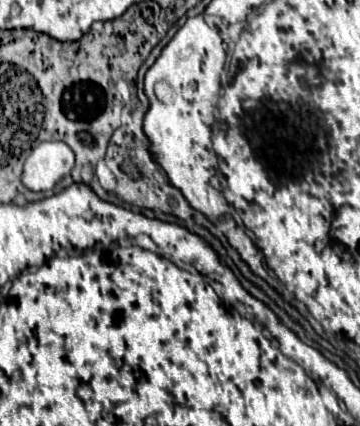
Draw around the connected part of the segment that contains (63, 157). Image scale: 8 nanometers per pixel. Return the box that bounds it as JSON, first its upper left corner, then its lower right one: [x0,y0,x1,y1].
[23,141,75,191]

